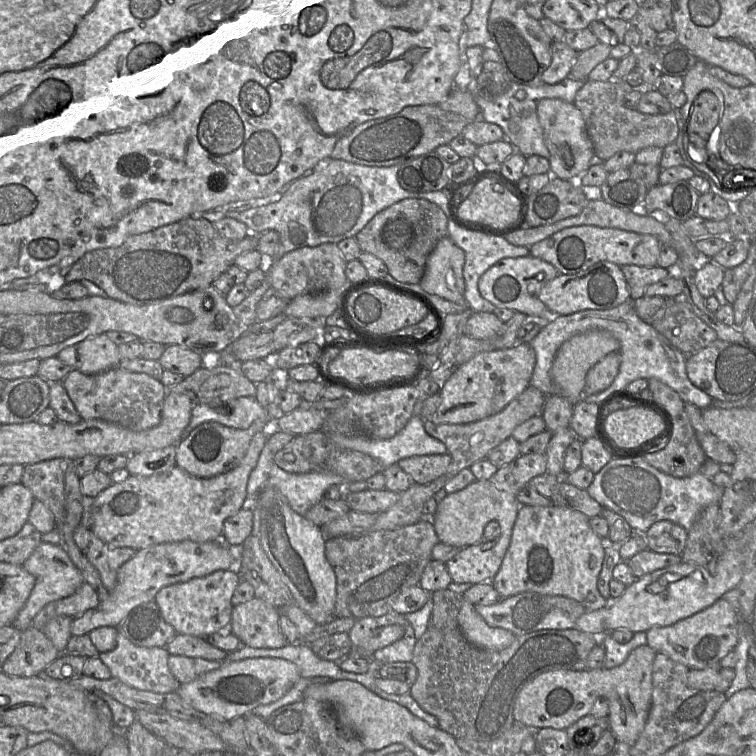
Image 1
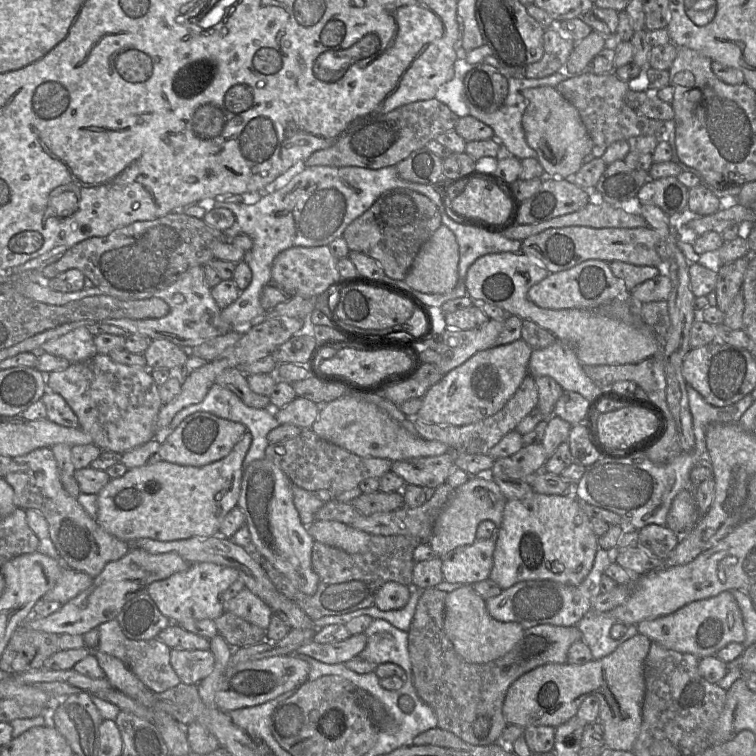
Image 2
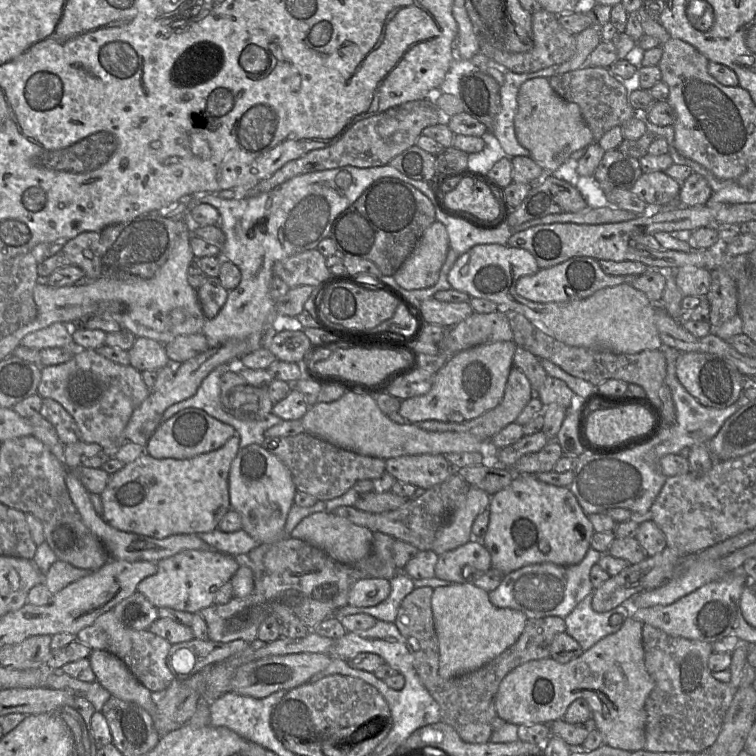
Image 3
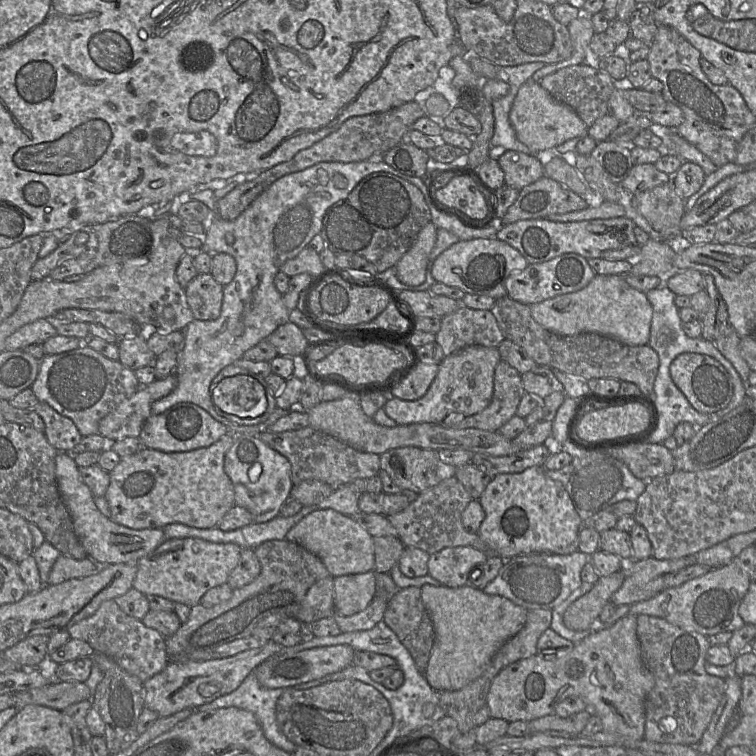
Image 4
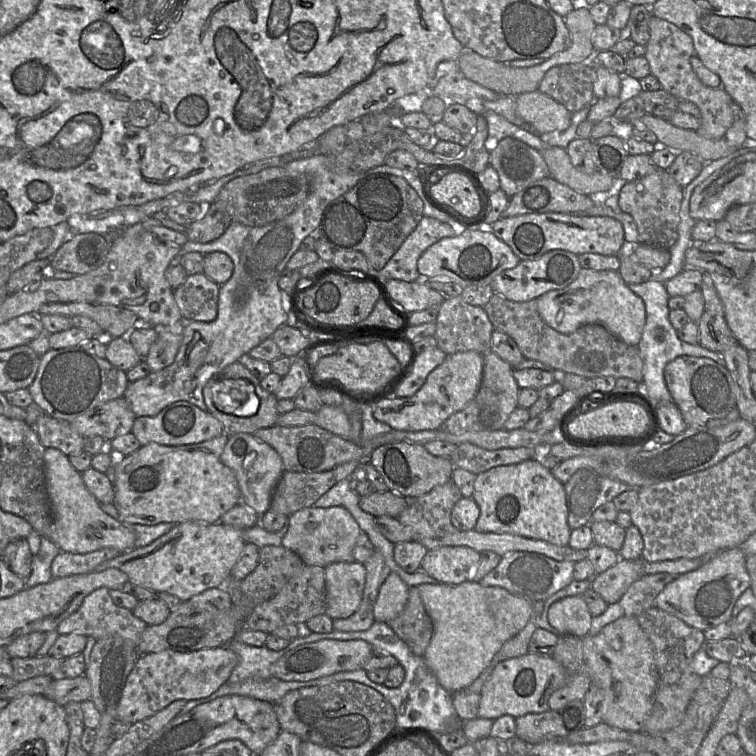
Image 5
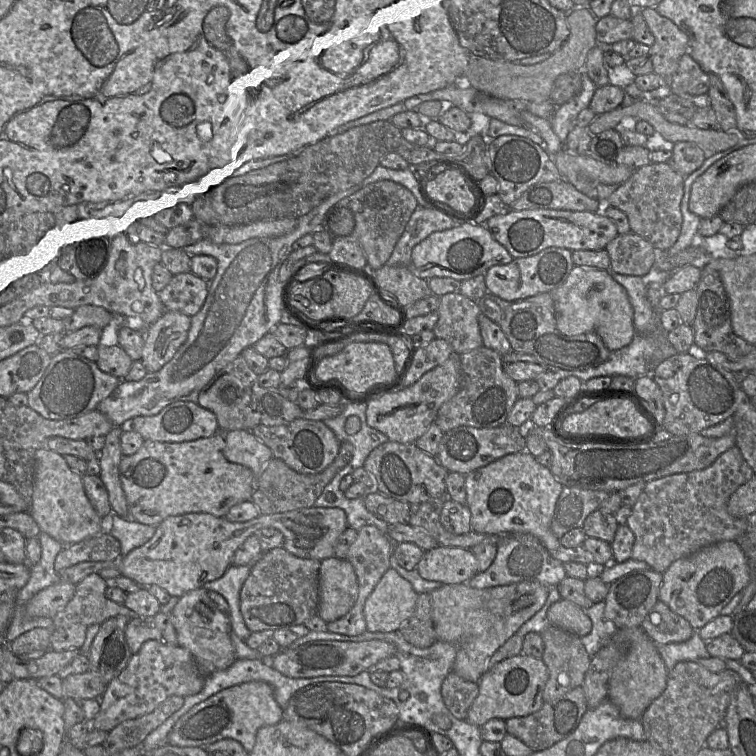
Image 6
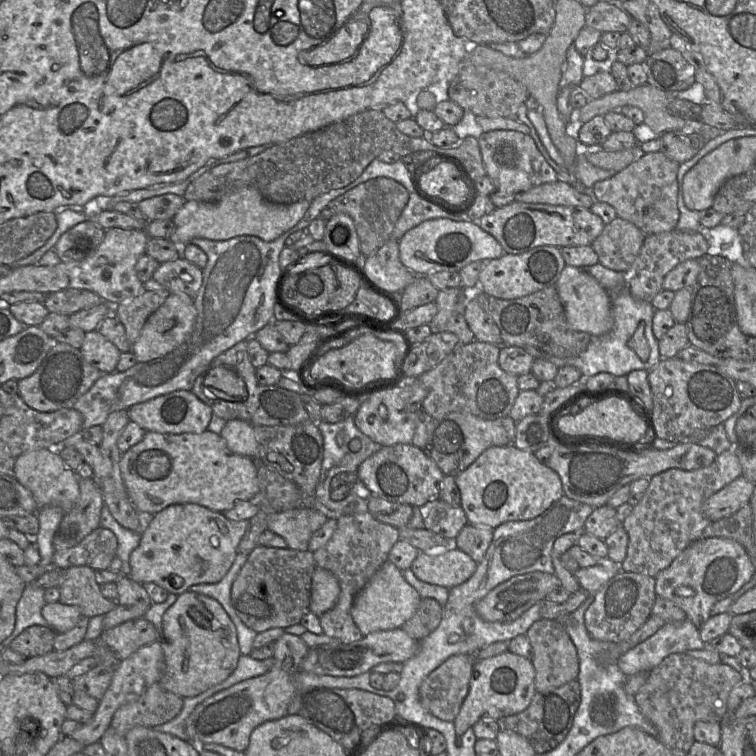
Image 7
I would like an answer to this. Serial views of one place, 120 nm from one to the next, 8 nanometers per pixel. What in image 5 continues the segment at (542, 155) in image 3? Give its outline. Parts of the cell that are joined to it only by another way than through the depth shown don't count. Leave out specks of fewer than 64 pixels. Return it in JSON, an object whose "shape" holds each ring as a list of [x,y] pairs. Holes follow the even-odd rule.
{"shape":[[[539,90],[519,94],[516,113],[538,135],[564,131],[571,125],[572,113]]]}

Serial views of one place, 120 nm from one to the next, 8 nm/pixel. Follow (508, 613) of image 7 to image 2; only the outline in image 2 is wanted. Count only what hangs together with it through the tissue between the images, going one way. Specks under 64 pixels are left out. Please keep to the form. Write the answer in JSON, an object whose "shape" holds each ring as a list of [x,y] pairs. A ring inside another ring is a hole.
{"shape":[[[471,585],[447,593],[445,598],[444,631],[455,651],[467,662],[487,663],[504,656],[521,639],[524,628],[517,622],[501,622],[487,611],[486,601]]]}

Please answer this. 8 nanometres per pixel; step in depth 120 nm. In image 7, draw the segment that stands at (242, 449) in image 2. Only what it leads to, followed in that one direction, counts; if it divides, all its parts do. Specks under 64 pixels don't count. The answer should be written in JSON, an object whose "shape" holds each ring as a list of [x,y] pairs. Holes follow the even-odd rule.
{"shape":[[[206,430],[202,433],[183,433],[183,434],[169,434],[169,433],[158,433],[152,431],[146,431],[143,439],[129,448],[126,452],[122,453],[119,468],[120,473],[126,487],[130,501],[134,507],[141,513],[145,518],[162,511],[166,507],[174,504],[185,504],[194,503],[204,506],[212,511],[224,513],[232,509],[238,502],[241,501],[253,501],[256,494],[259,492],[259,467],[262,464],[257,458],[241,456],[233,453],[227,446],[226,441],[221,435],[218,435],[212,431]]]}

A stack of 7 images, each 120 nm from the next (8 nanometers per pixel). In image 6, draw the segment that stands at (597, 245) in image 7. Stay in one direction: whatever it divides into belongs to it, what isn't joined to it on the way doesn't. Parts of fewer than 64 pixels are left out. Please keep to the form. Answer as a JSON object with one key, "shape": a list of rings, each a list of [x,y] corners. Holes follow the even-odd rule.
{"shape":[[[630,231],[618,234],[605,247],[610,257],[611,273],[645,276],[654,265],[656,249],[644,238]]]}

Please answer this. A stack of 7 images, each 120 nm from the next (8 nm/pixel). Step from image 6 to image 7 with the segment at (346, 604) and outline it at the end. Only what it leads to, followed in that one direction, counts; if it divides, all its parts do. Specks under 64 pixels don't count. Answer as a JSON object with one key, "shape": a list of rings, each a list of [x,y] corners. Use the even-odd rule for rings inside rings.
{"shape":[[[316,567],[311,582],[310,611],[319,617],[335,606],[339,594],[337,578],[330,571]]]}

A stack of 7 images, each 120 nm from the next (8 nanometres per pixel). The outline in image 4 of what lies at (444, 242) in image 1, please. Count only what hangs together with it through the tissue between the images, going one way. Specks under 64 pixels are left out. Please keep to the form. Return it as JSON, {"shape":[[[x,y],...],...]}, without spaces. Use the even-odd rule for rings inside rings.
{"shape":[[[432,222],[424,226],[395,265],[396,276],[403,284],[417,286],[425,281],[429,256],[436,243],[437,229]]]}

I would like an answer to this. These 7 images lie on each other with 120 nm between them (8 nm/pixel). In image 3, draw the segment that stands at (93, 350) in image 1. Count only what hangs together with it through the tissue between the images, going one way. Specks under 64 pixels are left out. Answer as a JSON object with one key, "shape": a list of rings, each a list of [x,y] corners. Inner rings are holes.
{"shape":[[[56,322],[46,328],[27,334],[20,345],[37,350],[58,347],[75,354],[78,346],[73,340],[72,331],[77,328],[79,327],[72,323]]]}

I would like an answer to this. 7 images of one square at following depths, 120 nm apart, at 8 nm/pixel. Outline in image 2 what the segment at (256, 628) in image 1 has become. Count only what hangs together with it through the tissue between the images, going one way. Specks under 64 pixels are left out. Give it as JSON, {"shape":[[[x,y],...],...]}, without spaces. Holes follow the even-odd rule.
{"shape":[[[247,587],[226,604],[226,610],[265,631],[268,629],[274,614],[271,607]]]}

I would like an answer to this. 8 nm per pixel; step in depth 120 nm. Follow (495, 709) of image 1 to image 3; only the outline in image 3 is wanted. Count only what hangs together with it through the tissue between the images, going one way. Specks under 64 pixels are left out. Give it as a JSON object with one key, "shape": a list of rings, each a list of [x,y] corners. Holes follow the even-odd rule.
{"shape":[[[432,587],[415,588],[401,601],[394,624],[413,656],[414,669],[422,684],[439,705],[441,721],[451,725],[464,742],[472,744],[489,742],[493,733],[491,723],[497,716],[496,694],[502,679],[508,672],[523,663],[550,658],[553,638],[559,633],[566,632],[565,621],[558,616],[527,619],[518,640],[496,658],[477,670],[444,679],[438,673],[439,643],[433,621],[432,594]]]}

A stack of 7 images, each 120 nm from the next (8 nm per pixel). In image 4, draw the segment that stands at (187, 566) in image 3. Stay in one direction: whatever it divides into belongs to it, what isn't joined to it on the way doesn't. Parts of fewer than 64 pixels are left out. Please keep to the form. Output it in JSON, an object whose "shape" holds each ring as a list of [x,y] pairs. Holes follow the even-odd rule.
{"shape":[[[200,538],[167,539],[154,551],[136,562],[137,573],[132,588],[144,595],[156,595],[167,598],[174,603],[193,607],[200,603],[202,596],[210,589],[227,583],[230,573],[238,565],[242,548],[234,543],[213,543]]]}

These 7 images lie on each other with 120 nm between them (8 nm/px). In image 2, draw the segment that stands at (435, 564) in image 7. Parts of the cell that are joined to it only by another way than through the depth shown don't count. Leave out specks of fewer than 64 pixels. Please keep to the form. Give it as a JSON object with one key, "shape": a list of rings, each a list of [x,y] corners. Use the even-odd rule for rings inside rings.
{"shape":[[[497,527],[489,538],[459,546],[441,557],[443,579],[449,583],[472,585],[489,578],[493,567],[493,552]]]}

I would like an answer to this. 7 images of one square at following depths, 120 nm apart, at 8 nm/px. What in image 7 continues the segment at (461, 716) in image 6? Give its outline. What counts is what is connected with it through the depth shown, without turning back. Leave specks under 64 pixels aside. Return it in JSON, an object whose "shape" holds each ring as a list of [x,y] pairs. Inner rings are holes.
{"shape":[[[453,655],[433,670],[419,687],[422,707],[443,721],[453,722],[468,694],[474,663],[473,655]]]}

